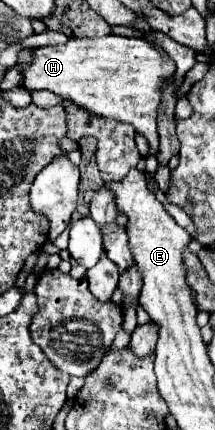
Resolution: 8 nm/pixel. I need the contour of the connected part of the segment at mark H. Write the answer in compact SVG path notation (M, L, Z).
M108 35L108 37L70 37L64 45L54 47L38 47L32 49L32 61L28 65L22 65L22 81L20 87L26 91L52 91L60 95L64 101L72 101L74 105L102 115L112 117L116 121L130 123L138 133L142 133L148 139L150 153L154 155L158 151L158 133L156 133L156 107L160 103L160 87L166 81L174 81L174 61L164 61L162 55L144 39L140 37L120 37L120 35Z

